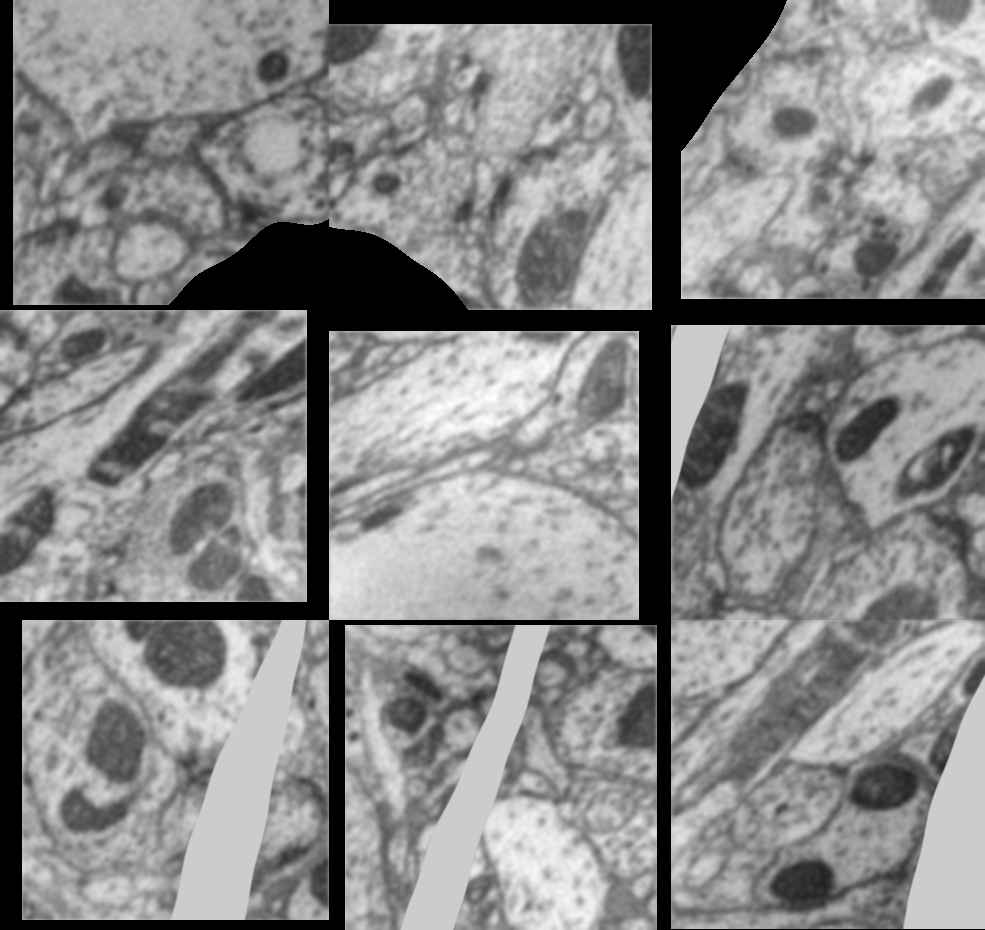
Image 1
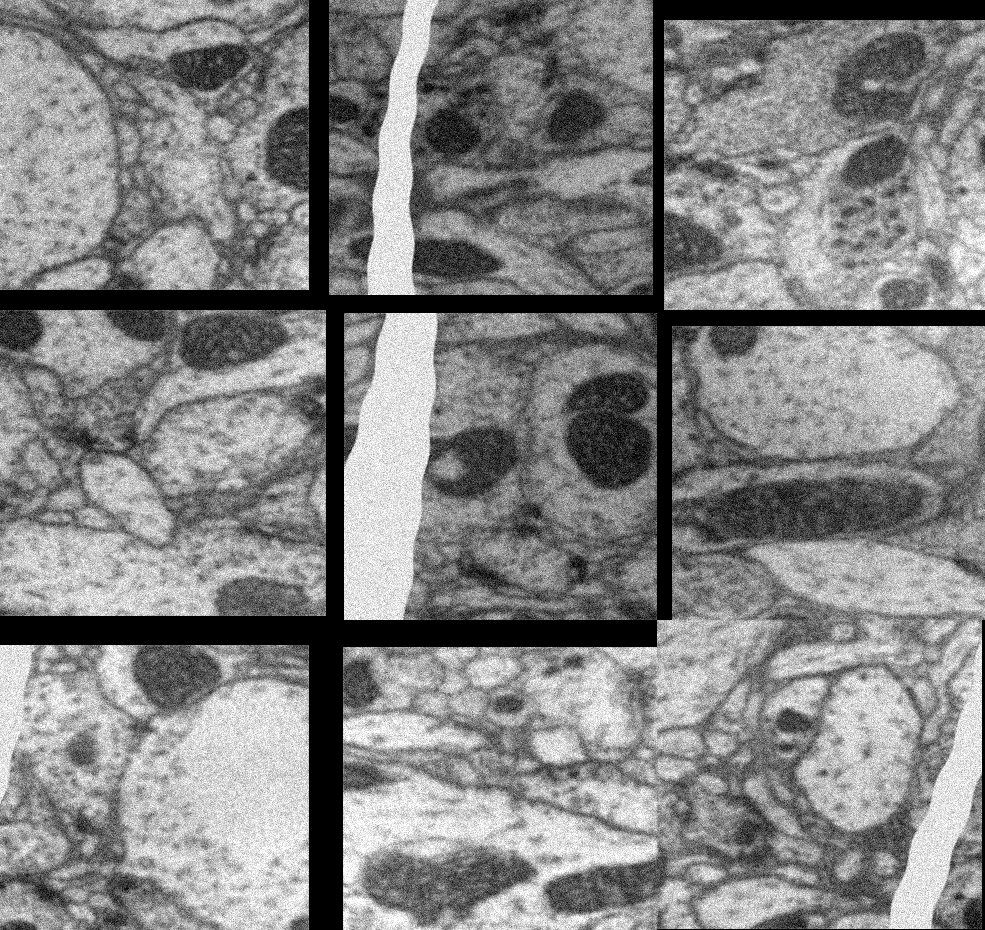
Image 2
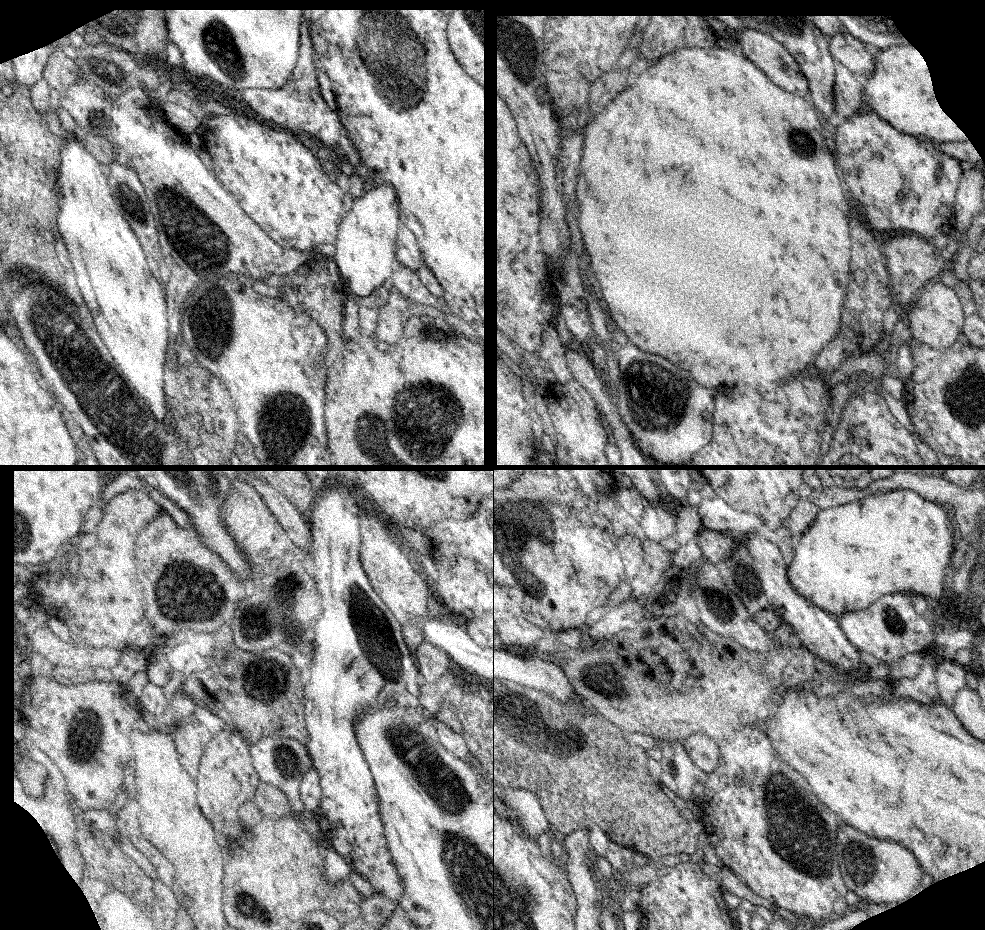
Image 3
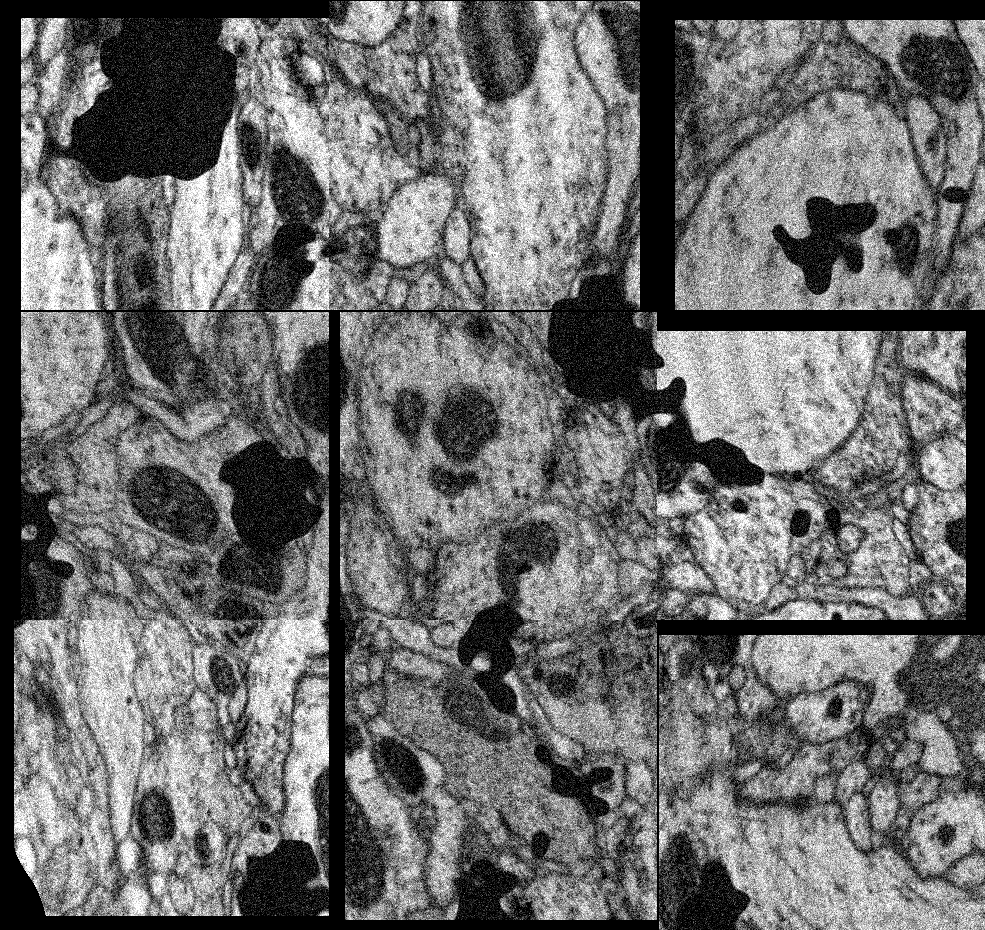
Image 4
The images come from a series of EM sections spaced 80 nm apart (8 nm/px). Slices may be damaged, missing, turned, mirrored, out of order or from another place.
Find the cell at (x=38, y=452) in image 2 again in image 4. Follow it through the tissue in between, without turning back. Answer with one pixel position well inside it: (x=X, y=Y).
(x=425, y=294)

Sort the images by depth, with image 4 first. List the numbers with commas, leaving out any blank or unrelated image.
4, 3, 2, 1

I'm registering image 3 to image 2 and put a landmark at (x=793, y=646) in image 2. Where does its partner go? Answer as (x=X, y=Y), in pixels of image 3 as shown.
(x=826, y=663)

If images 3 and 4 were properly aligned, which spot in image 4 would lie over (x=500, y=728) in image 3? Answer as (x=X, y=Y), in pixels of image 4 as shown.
(x=434, y=707)

